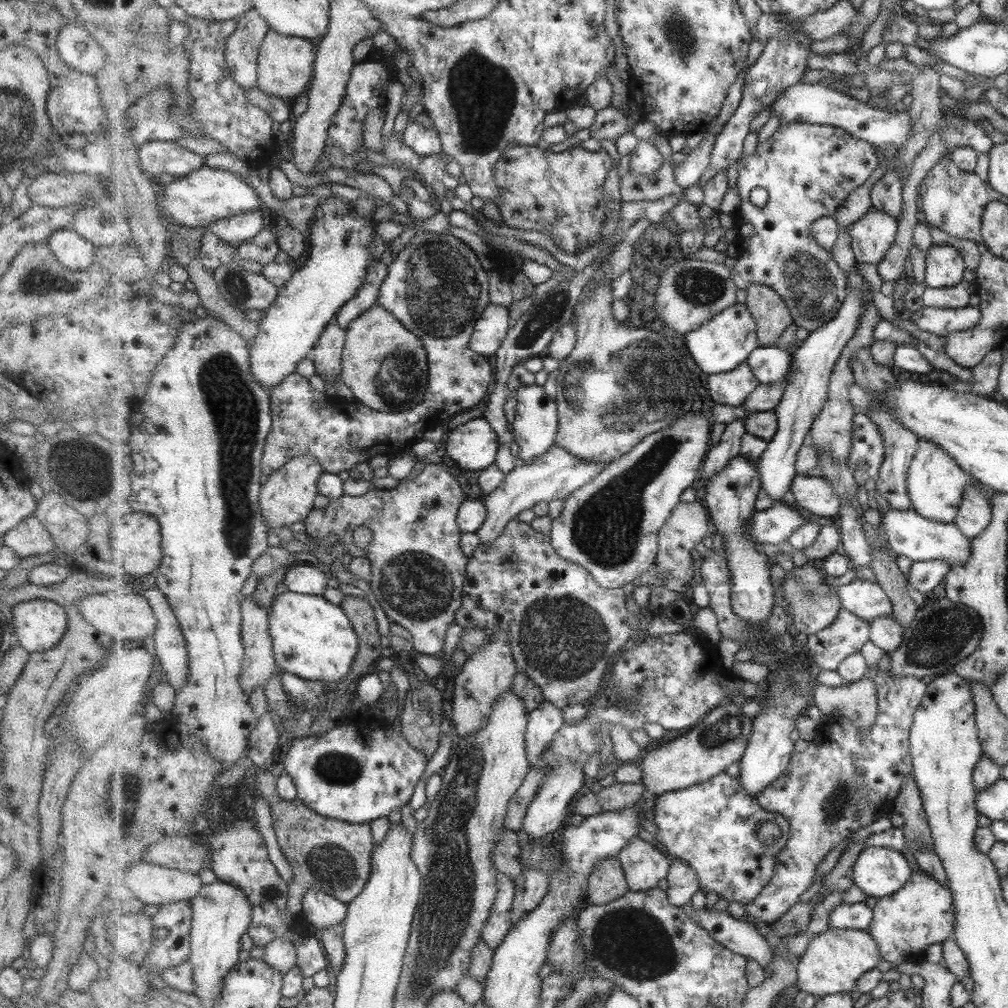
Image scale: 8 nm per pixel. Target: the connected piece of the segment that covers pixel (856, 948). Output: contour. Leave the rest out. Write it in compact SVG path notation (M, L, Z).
M830 928L816 935L798 964L797 988L817 999L853 992L860 978L875 969L881 959L880 946L870 931Z

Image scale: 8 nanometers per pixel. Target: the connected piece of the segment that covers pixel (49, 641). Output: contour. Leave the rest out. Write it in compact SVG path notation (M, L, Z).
M44 599L22 601L8 609L15 643L28 653L55 646L65 634L66 612L63 607Z

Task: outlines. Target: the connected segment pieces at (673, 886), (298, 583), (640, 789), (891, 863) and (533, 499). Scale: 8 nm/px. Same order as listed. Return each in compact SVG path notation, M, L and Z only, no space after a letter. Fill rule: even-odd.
M678 858L672 862L666 880L669 886L666 891L673 906L689 904L693 894L700 890L700 878L697 876L697 871Z
M297 564L288 569L284 584L291 592L297 594L325 595L327 576L310 564Z
M614 781L598 793L600 803L606 812L617 812L635 806L647 794L642 783L623 783Z
M866 848L854 868L855 885L878 899L899 892L914 875L902 851L892 848Z
M553 446L544 456L534 458L532 461L517 465L503 482L485 496L488 510L487 520L483 523L478 536L482 543L493 542L504 534L506 526L523 512L531 510L539 502L553 502L553 500L566 500L576 490L592 481L604 468L602 462L583 462L573 456L563 446Z

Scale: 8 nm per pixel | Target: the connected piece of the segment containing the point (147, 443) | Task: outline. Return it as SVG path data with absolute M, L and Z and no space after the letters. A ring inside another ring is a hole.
M209 314L207 320L192 319L188 324L185 324L184 329L180 332L177 346L173 346L173 350L165 354L164 360L156 368L152 381L145 390L145 395L134 402L131 407L128 407L129 412L125 412L127 418L121 418L121 422L115 422L114 426L119 444L127 453L129 465L133 469L133 494L130 494L125 509L152 514L161 523L164 561L150 582L167 597L167 601L169 601L169 605L183 629L189 649L187 681L185 681L185 687L175 690L176 705L171 711L171 715L177 717L178 721L187 725L191 732L203 739L203 742L210 748L212 757L224 764L224 770L233 768L233 764L237 760L247 756L247 736L258 723L249 696L241 687L241 674L243 674L245 660L244 638L242 637L242 600L244 597L241 596L241 590L243 590L245 582L249 580L259 556L269 550L269 528L267 522L264 522L263 510L260 509L260 492L263 486L261 485L261 476L264 474L262 458L264 457L265 443L273 424L272 398L270 393L253 376L250 348L250 344L246 342L242 334L234 331L232 326L218 319L216 315Z

